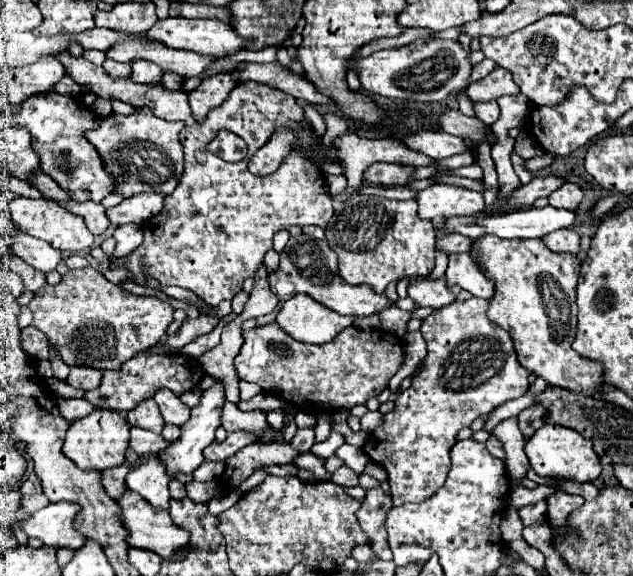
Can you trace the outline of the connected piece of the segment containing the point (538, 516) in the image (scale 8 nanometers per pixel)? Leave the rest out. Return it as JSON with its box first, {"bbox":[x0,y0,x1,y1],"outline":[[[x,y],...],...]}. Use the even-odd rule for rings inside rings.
{"bbox":[518,501,546,525],"outline":[[[538,501],[534,505],[526,505],[518,509],[518,515],[522,519],[524,525],[532,525],[532,523],[540,523],[546,521],[546,501]]]}

